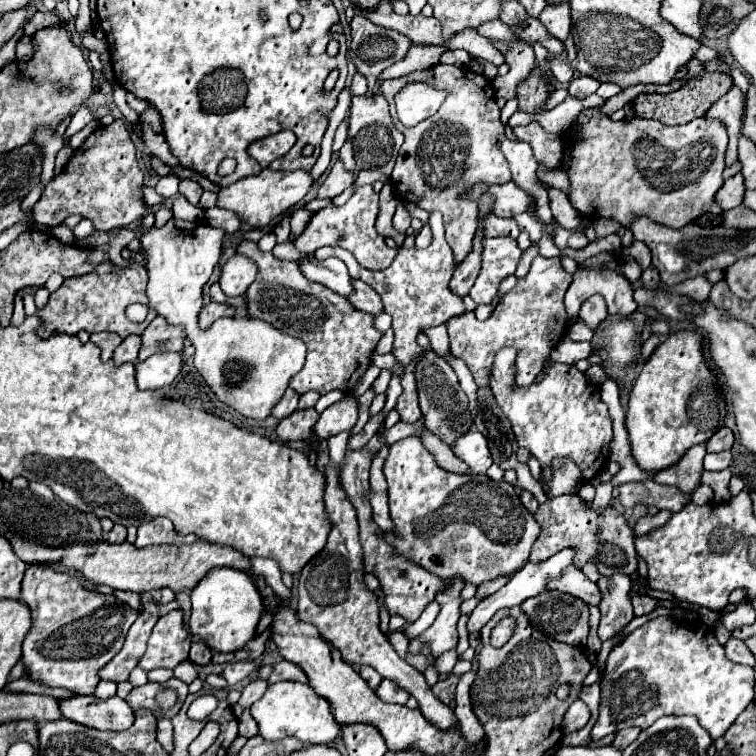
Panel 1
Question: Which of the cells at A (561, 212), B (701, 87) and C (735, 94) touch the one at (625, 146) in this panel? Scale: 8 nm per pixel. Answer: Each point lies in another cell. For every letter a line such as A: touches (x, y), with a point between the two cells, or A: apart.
A: touches (574, 207)
B: touches (665, 123)
C: touches (725, 132)

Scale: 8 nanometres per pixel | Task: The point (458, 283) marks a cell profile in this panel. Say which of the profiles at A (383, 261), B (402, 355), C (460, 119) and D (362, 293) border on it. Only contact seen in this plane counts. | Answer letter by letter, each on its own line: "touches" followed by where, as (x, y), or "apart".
A: apart
B: touches (450, 288)
C: touches (472, 246)
D: apart

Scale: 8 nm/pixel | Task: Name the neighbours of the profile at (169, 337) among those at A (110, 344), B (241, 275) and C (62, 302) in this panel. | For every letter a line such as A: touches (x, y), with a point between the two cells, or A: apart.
A: apart
B: apart
C: touches (148, 324)

